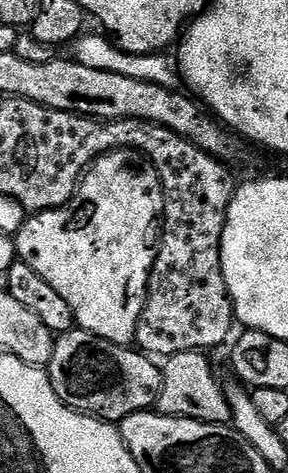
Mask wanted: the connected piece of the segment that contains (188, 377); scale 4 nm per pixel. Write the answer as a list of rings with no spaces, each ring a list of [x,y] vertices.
[[[190,350],[172,354],[162,363],[163,383],[157,403],[158,413],[168,414],[171,418],[192,418],[198,422],[230,423],[231,409],[224,383],[219,383],[207,358],[210,357],[202,350]]]

